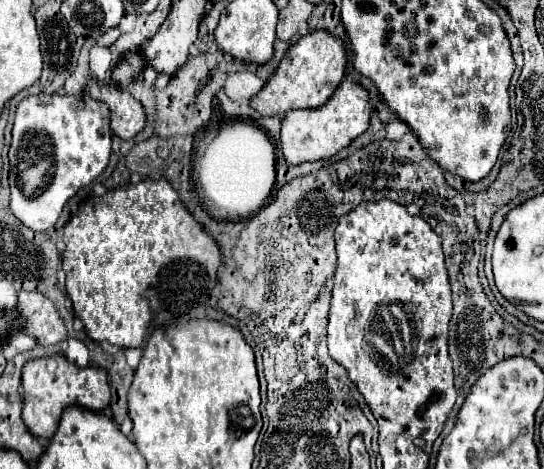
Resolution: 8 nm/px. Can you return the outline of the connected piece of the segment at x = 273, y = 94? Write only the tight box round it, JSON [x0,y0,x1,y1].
[250,30,346,116]

